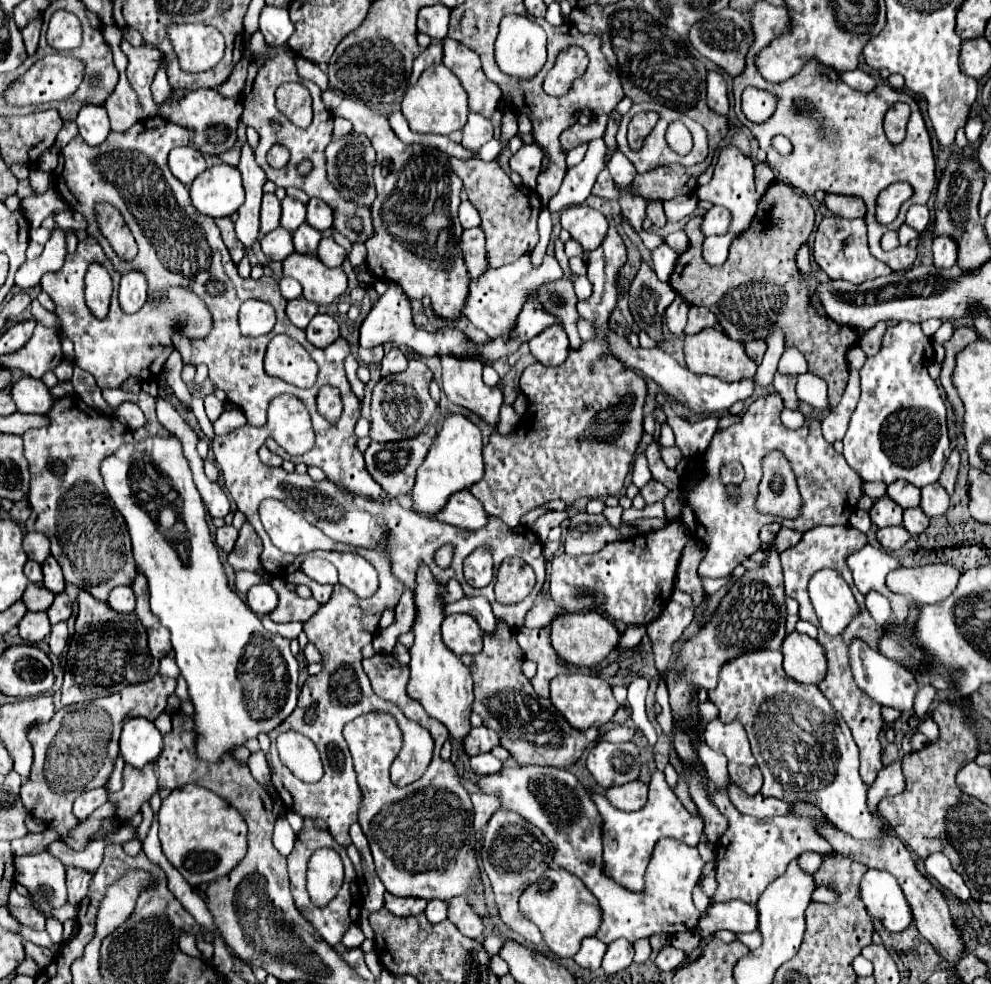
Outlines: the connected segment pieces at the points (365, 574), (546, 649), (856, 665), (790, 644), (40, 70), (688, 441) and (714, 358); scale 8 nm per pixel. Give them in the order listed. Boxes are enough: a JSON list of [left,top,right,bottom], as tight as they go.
[[322,551,378,597],[516,625,570,697],[848,637,918,713],[782,631,826,685],[4,55,84,107],[656,391,718,459],[684,327,756,383]]

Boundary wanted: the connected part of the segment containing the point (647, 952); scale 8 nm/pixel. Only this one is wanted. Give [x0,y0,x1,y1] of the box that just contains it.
[634,939,652,963]

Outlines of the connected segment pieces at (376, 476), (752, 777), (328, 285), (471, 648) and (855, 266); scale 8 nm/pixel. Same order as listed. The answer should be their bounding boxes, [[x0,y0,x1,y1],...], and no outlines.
[[364,423,436,497],[702,719,762,795],[282,253,348,305],[442,615,482,655],[814,217,892,283]]

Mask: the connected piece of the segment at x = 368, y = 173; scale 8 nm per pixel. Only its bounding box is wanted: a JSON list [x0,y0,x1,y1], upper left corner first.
[326,133,376,207]

